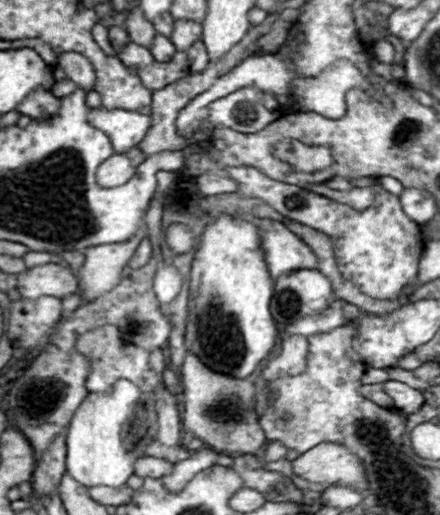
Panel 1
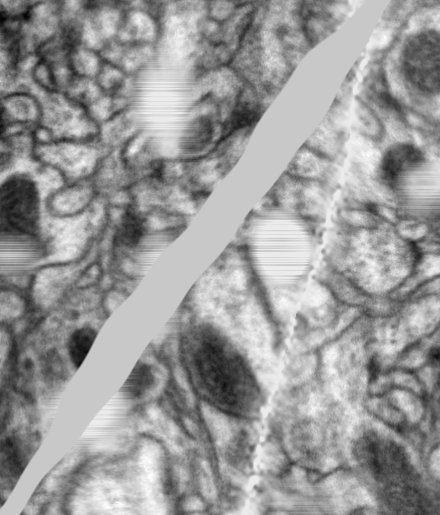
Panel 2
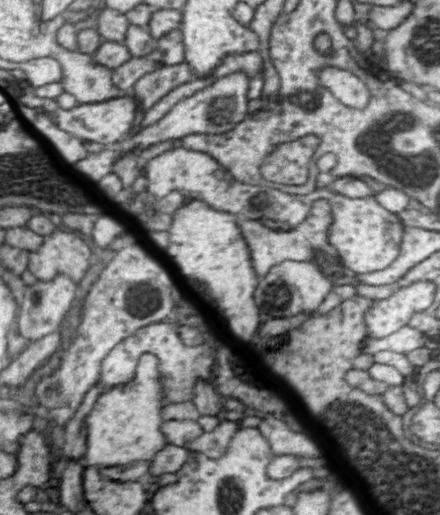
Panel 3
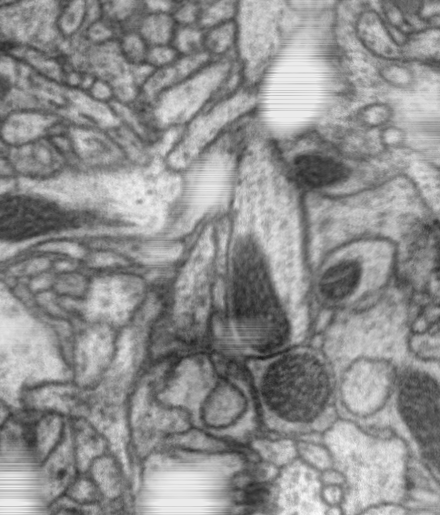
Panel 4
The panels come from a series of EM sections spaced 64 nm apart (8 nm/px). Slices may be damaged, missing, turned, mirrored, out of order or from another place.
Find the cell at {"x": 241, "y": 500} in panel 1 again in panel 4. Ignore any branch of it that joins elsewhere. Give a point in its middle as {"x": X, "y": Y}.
{"x": 334, "y": 496}

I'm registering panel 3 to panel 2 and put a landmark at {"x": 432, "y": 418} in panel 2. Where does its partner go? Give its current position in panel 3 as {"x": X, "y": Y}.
{"x": 418, "y": 387}

